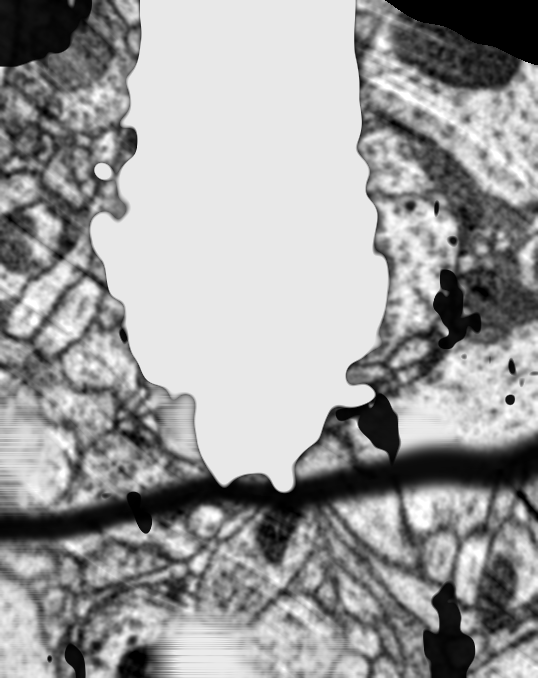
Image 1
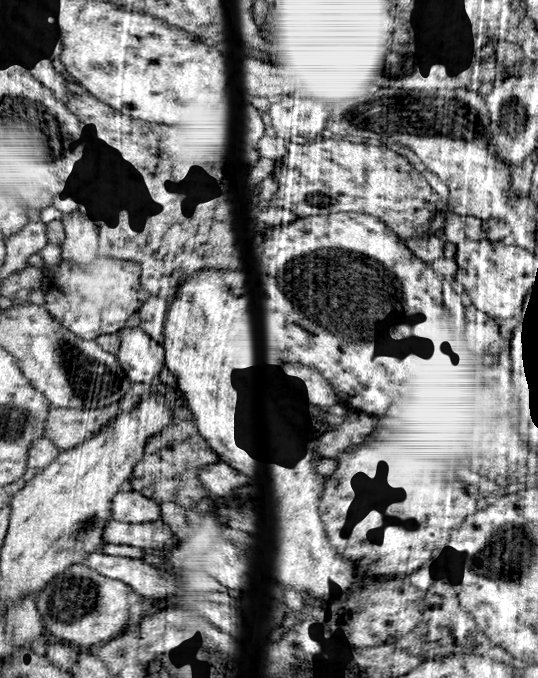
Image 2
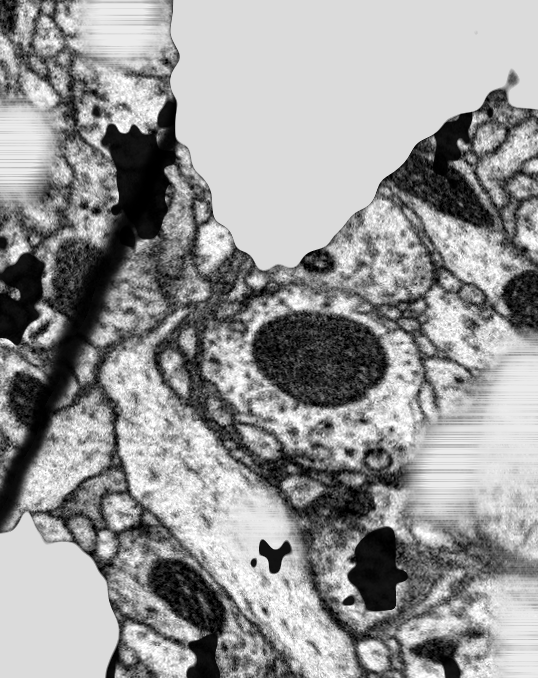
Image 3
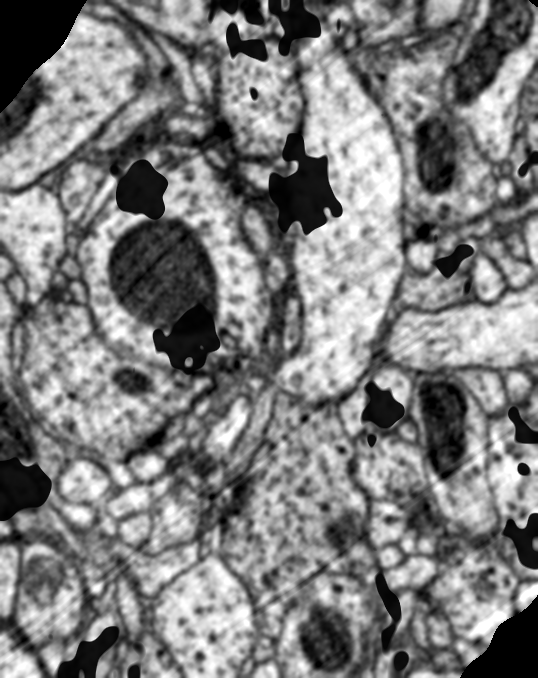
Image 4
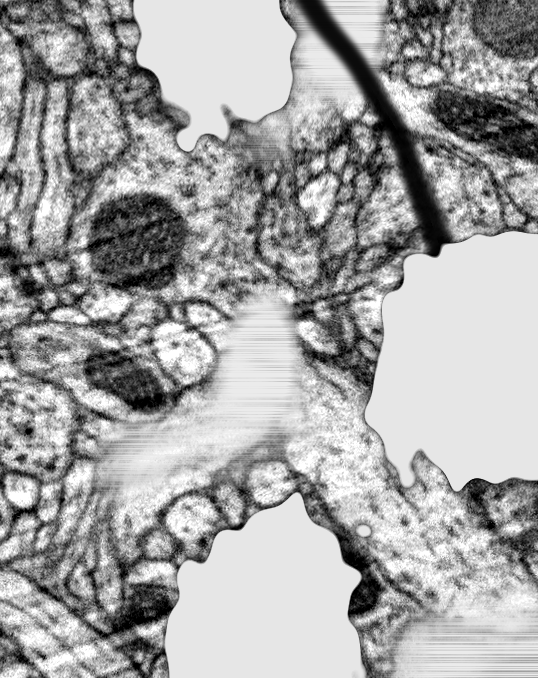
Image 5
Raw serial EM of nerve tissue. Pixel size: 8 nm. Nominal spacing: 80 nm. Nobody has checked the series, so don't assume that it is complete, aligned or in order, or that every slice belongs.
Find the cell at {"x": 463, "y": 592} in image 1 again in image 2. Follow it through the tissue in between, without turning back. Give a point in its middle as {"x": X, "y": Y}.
{"x": 155, "y": 584}

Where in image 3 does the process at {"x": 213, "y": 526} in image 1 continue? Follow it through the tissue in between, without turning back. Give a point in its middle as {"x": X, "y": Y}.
{"x": 48, "y": 329}

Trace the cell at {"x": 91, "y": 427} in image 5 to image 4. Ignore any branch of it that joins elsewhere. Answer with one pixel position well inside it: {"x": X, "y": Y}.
{"x": 485, "y": 384}

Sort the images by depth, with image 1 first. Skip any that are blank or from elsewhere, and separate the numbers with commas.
1, 5, 3, 4, 2

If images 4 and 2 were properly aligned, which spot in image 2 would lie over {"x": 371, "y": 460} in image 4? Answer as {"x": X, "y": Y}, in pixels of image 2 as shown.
{"x": 118, "y": 292}

